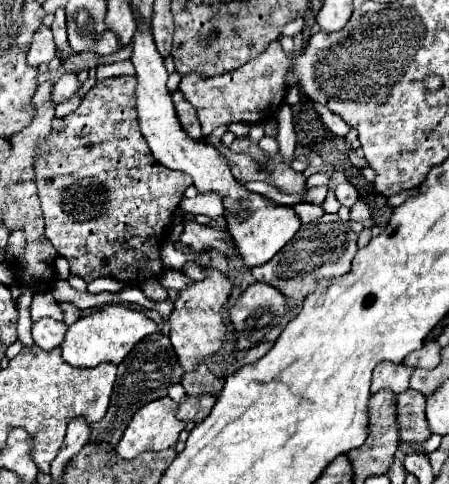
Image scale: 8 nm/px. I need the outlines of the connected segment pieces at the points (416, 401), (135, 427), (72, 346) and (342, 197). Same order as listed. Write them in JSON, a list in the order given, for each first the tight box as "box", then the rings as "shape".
[{"box":[396,389,432,443],"shape":[[[412,389],[396,397],[400,439],[406,443],[424,443],[432,435],[424,417],[424,401],[426,397]]]},{"box":[116,397,184,459],"shape":[[[170,397],[156,399],[144,405],[124,431],[116,453],[124,459],[134,459],[144,451],[164,451],[176,445],[184,421],[176,417],[178,403]]]},{"box":[62,305,156,367],"shape":[[[106,305],[70,325],[62,343],[62,357],[74,367],[94,367],[98,363],[118,365],[132,351],[132,347],[152,331],[156,331],[152,329],[152,319],[142,311],[132,311],[122,305]]]},{"box":[336,181,358,207],"shape":[[[344,181],[344,183],[336,185],[336,199],[340,201],[340,205],[352,207],[358,199],[358,189],[350,181]]]}]

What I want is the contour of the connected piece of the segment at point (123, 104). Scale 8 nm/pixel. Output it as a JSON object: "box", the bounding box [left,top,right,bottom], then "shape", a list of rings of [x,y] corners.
{"box":[36,77,192,287],"shape":[[[114,77],[98,81],[82,105],[66,117],[66,129],[52,133],[46,145],[42,145],[40,159],[36,163],[36,183],[46,219],[46,237],[70,263],[70,273],[86,283],[98,277],[112,277],[128,287],[142,287],[148,279],[160,279],[168,267],[160,259],[160,245],[172,225],[172,217],[184,197],[184,191],[192,185],[186,173],[172,171],[160,165],[140,133],[136,121],[136,79]]]}

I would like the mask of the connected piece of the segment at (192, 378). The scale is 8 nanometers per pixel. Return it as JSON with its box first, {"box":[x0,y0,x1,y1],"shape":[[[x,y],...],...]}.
{"box":[182,363,224,397],"shape":[[[204,363],[198,365],[192,373],[186,373],[182,377],[182,383],[184,383],[186,393],[192,395],[192,397],[204,395],[204,393],[218,395],[220,389],[224,387],[224,379],[218,379],[216,375],[212,375]]]}

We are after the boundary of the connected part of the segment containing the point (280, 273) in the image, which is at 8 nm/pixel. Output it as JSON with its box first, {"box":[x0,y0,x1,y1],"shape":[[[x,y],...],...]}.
{"box":[250,213,358,303],"shape":[[[326,213],[320,219],[304,223],[300,231],[292,237],[292,241],[276,253],[276,257],[272,257],[268,263],[260,267],[252,267],[250,273],[256,281],[270,283],[276,289],[280,289],[286,297],[300,303],[314,289],[314,283],[318,283],[320,279],[338,277],[350,271],[350,263],[358,251],[356,239],[358,235],[350,229],[348,223],[342,223],[338,215]]]}

